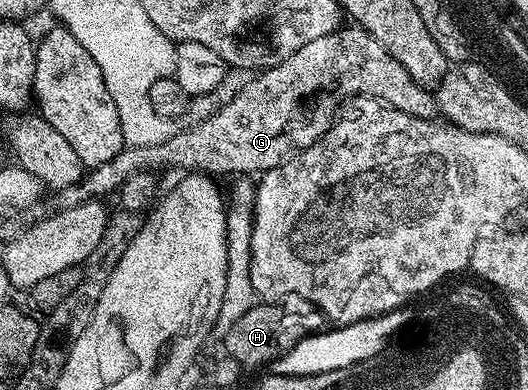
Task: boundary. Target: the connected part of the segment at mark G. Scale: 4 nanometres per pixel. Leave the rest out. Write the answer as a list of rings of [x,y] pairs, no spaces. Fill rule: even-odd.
[[[346,24],[333,30],[328,36],[319,36],[300,48],[300,52],[292,52],[288,60],[276,64],[272,68],[255,73],[254,78],[231,102],[226,102],[211,118],[190,126],[187,130],[179,129],[164,144],[152,144],[148,148],[126,146],[112,160],[93,167],[83,177],[77,186],[69,186],[53,195],[55,211],[67,210],[70,206],[79,206],[82,202],[105,199],[105,194],[113,195],[121,190],[128,176],[143,172],[159,172],[158,170],[182,170],[178,172],[197,172],[207,176],[230,174],[229,176],[258,176],[267,170],[276,168],[292,154],[308,148],[324,132],[328,132],[336,121],[339,113],[338,105],[345,98],[357,99],[359,96],[369,96],[378,99],[384,106],[393,110],[403,110],[417,118],[433,119],[438,114],[438,104],[435,95],[425,86],[421,86],[372,36],[367,30],[357,24]]]

